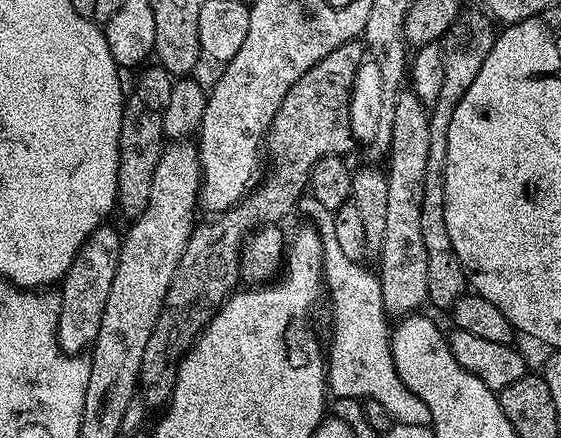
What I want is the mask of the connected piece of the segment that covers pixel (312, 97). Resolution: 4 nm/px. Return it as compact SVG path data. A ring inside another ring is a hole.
M348 41L336 47L324 59L320 59L306 74L298 78L287 91L282 106L278 106L278 114L274 114L272 125L268 127L266 137L266 156L272 159L272 169L267 169L260 183L230 210L219 213L205 228L195 227L192 237L186 242L186 250L182 250L182 258L178 262L178 270L174 270L174 278L170 282L170 290L166 290L166 298L162 310L158 314L158 322L154 322L154 334L150 334L150 342L146 342L146 350L142 354L138 395L144 399L149 409L156 410L167 405L172 398L176 385L176 371L188 349L196 343L200 333L212 321L212 316L225 300L237 291L241 283L240 250L245 240L265 224L276 224L283 216L288 216L300 203L310 184L314 162L323 156L347 157L347 152L354 148L352 127L348 121L348 104L351 100L353 82L362 64L363 45L359 41Z

